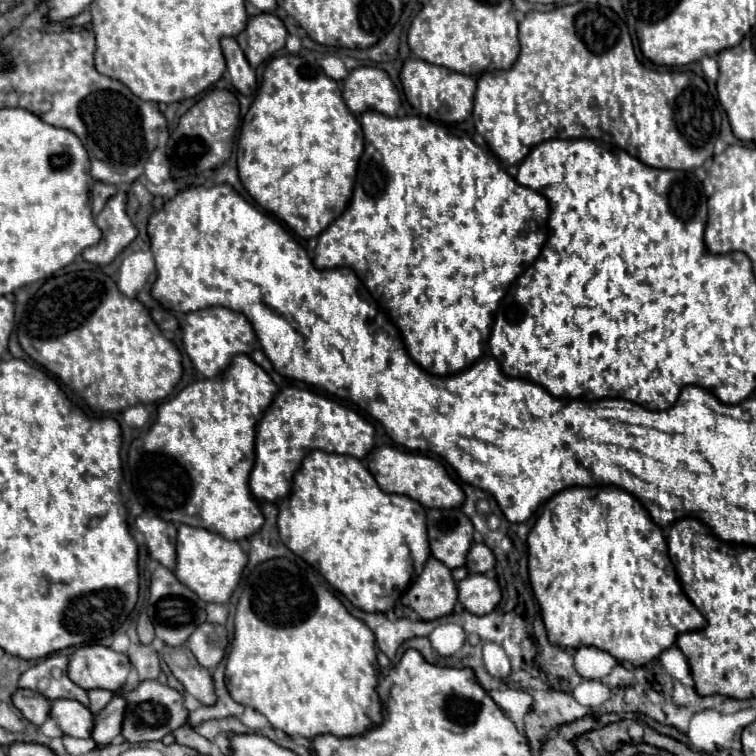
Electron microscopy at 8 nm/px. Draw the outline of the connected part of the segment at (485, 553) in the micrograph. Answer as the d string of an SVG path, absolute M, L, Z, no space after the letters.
M472 545L466 557L466 567L470 573L486 573L494 569L494 555L486 545Z

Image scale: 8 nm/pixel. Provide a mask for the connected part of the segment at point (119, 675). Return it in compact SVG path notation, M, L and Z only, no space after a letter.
M86 645L86 647L76 649L70 655L66 671L68 671L68 677L86 691L88 689L118 691L120 687L124 687L130 669L132 669L132 665L130 665L130 661L124 653L116 653L116 651L112 651L110 647L104 647L104 645Z

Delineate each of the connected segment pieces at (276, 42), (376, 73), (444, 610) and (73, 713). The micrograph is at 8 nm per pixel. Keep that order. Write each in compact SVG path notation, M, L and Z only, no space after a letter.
M260 13L250 17L248 27L236 37L248 63L256 69L262 61L272 57L284 47L288 31L284 23L272 13Z
M358 67L342 81L342 97L354 115L376 111L394 117L400 95L388 73L378 67Z
M430 557L424 571L406 589L404 599L422 621L434 621L452 613L458 601L458 591L448 567Z
M56 699L50 705L50 719L62 729L64 735L78 737L78 739L88 739L88 731L92 729L92 713L78 701L74 699Z

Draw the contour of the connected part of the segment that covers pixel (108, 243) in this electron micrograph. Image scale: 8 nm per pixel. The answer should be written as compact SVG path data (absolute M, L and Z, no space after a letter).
M118 191L114 197L108 199L106 207L96 217L96 225L102 231L102 239L96 247L84 249L82 257L94 265L108 265L138 235L138 229L134 227L134 223L126 213L124 191Z

